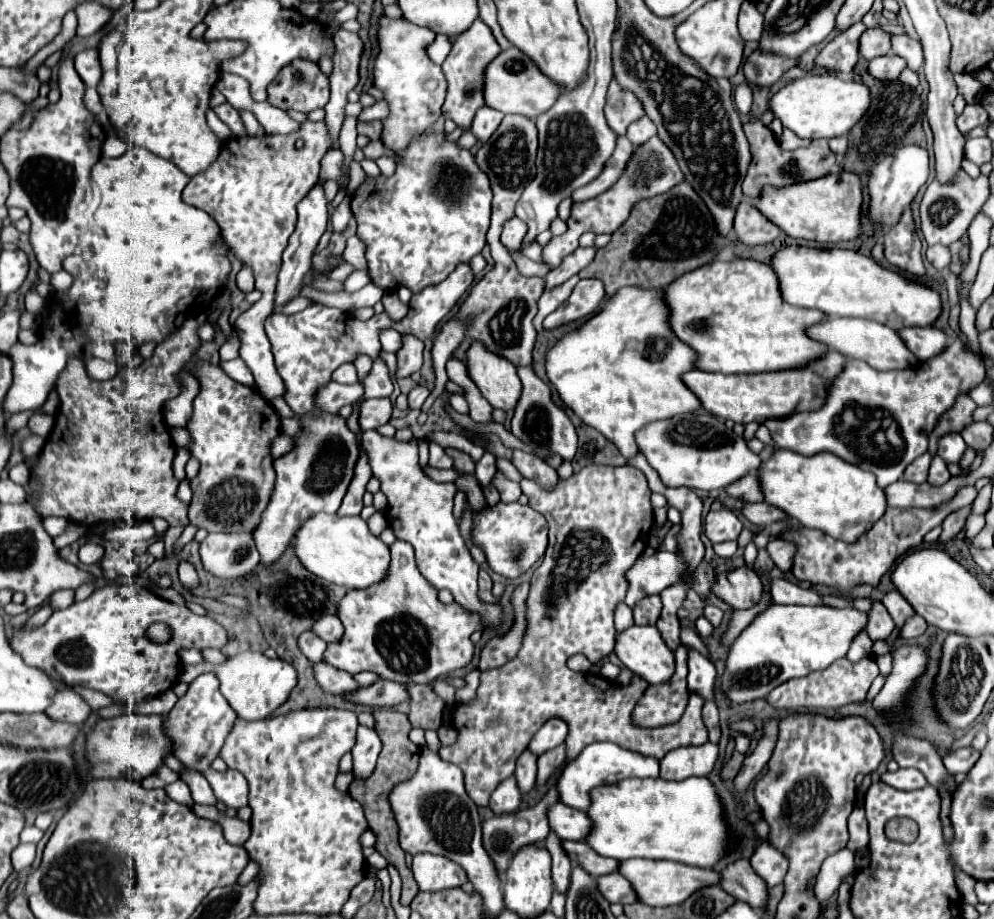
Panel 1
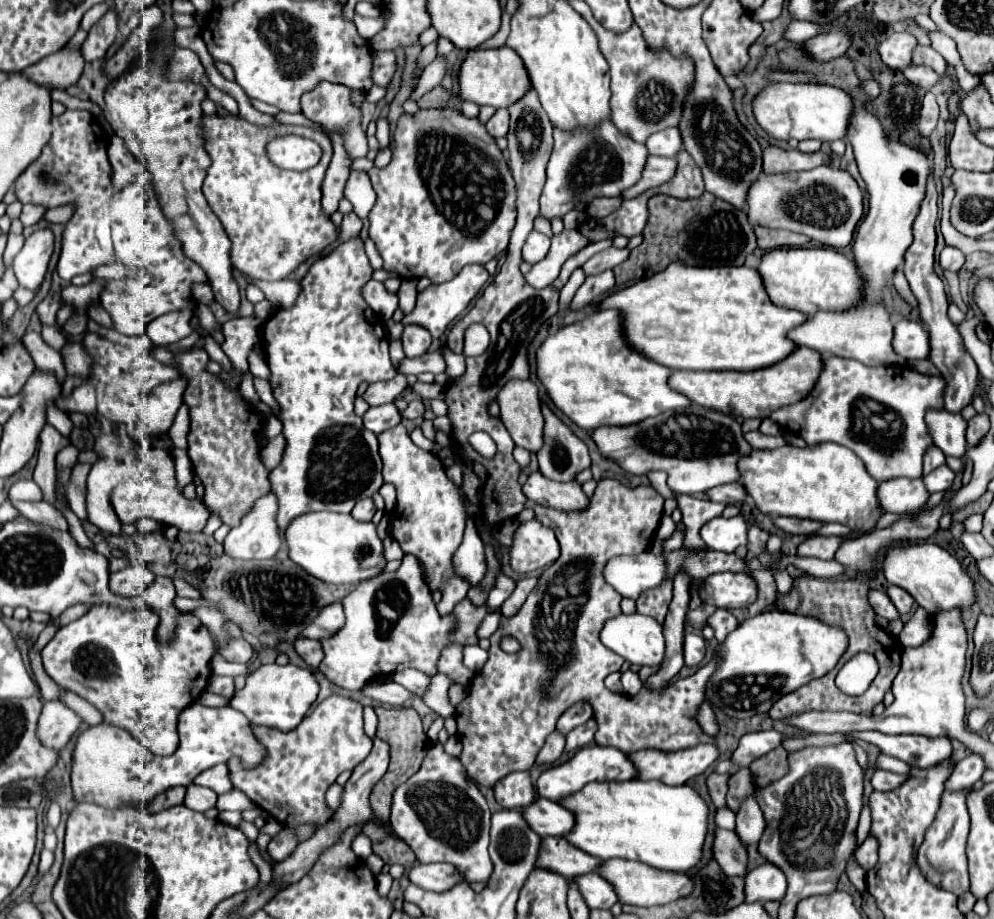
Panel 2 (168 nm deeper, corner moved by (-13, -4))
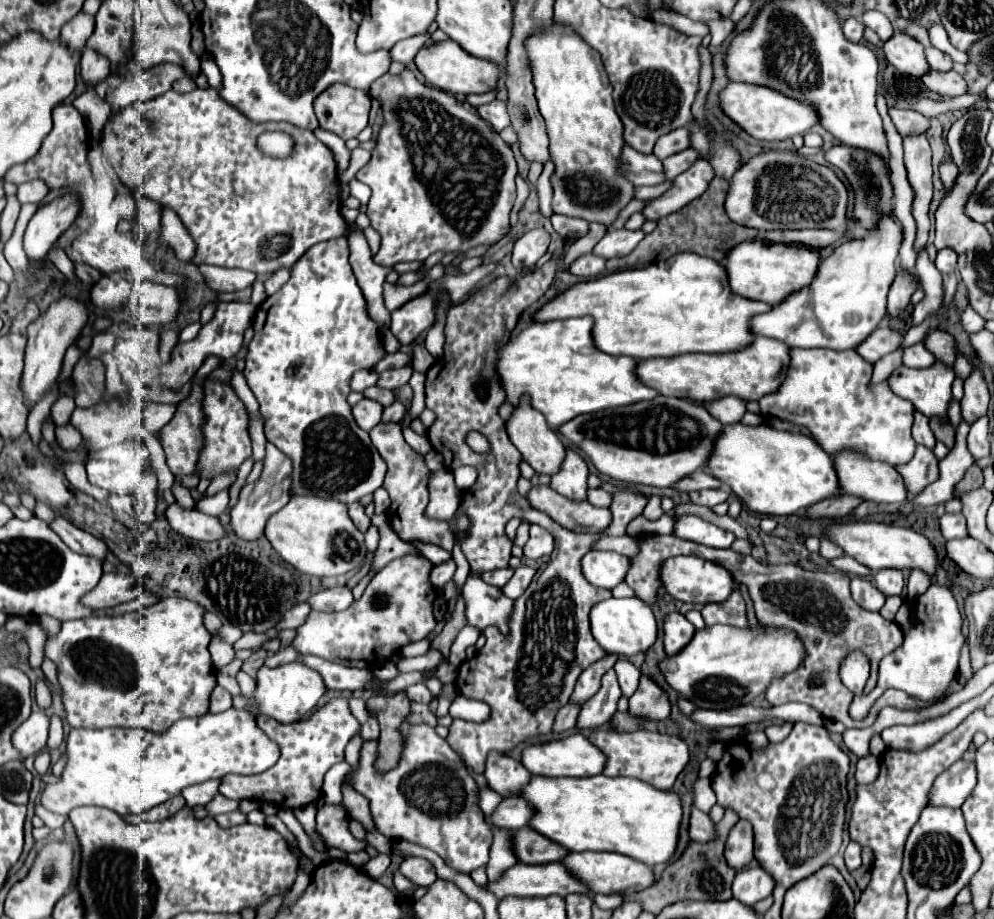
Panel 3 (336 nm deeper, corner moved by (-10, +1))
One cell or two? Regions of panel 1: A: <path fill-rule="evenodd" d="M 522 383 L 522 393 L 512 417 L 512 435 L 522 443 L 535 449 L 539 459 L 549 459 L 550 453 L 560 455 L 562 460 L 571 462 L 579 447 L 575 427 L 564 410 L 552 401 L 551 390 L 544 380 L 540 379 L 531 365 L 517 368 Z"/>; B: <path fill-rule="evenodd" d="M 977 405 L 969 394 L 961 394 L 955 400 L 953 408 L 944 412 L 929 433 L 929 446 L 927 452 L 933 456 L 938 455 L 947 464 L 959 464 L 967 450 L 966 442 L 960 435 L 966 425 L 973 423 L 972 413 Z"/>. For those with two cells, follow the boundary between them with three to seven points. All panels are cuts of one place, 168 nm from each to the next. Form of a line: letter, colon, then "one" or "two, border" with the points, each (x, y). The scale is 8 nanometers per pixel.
A: one
B: two, border (959, 433), (948, 432), (944, 435), (936, 443), (936, 454)

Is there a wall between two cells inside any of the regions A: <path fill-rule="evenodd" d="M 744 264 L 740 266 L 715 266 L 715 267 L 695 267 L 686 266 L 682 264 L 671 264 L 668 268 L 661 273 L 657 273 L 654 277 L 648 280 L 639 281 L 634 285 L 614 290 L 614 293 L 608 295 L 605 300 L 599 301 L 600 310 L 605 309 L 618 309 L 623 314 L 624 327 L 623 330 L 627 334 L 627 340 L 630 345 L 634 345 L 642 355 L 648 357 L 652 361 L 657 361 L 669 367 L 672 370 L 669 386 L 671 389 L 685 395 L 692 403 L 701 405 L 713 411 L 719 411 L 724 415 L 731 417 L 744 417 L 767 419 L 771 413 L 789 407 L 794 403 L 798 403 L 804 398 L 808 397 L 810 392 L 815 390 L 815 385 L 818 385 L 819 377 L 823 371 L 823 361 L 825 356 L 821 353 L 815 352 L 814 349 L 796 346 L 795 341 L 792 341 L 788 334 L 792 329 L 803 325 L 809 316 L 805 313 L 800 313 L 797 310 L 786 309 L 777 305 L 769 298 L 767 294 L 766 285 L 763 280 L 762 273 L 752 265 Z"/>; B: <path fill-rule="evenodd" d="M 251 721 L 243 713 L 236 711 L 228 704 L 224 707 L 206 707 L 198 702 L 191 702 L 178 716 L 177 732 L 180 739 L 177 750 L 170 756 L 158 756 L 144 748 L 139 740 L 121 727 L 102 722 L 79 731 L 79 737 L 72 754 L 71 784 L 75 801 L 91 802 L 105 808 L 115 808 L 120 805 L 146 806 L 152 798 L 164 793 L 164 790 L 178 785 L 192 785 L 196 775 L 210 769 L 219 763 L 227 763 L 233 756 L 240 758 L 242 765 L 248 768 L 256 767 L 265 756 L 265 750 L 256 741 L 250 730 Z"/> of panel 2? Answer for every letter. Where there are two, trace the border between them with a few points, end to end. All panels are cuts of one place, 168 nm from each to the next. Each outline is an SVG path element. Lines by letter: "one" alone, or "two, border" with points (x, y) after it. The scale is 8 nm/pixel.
A: two, border (798, 346), (785, 359), (769, 367), (758, 368), (755, 371), (672, 370)
B: one

